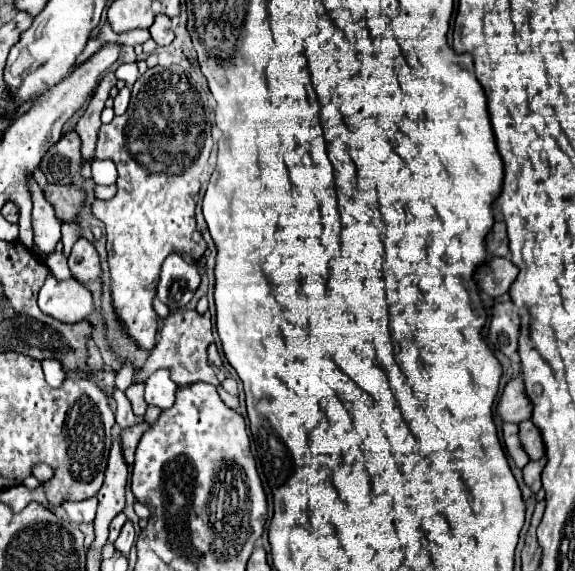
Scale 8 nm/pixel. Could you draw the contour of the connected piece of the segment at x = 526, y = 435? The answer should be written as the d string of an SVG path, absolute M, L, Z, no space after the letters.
M530 420L522 422L520 424L520 444L524 448L524 452L528 454L530 460L540 460L544 456L544 444L542 444L542 438L538 434L538 430L534 428L534 424Z

